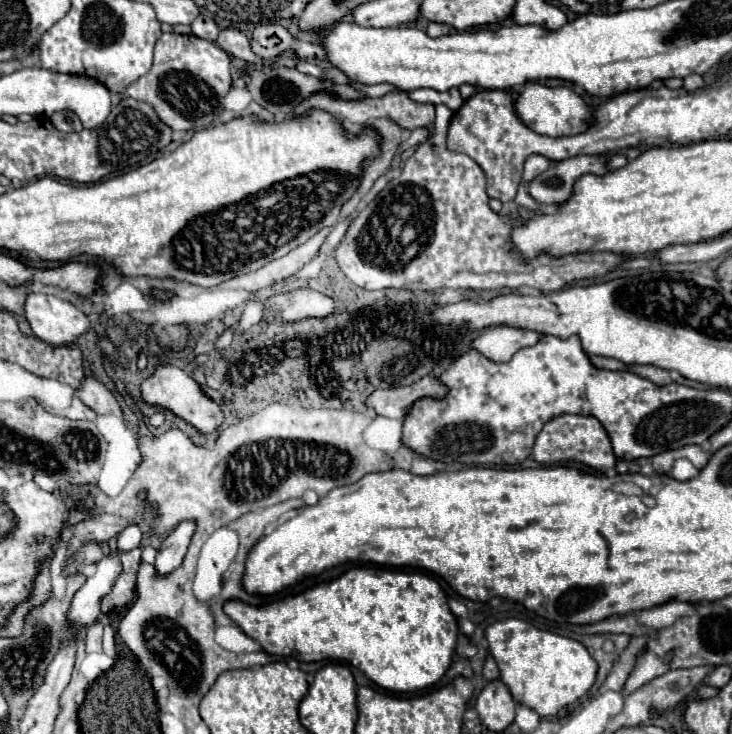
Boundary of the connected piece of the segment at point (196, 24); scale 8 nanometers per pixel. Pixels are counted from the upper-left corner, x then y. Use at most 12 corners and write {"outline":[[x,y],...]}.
{"outline":[[206,10],[190,26],[192,34],[214,42],[220,32]]}

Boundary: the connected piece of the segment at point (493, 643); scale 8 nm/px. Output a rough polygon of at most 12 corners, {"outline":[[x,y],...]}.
{"outline":[[518,618],[488,626],[514,700],[554,716],[598,664],[572,638]]}

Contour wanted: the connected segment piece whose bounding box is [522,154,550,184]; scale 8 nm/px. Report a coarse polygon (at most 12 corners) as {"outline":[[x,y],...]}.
{"outline":[[534,154],[524,164],[522,180],[528,184],[548,168],[548,160]]}

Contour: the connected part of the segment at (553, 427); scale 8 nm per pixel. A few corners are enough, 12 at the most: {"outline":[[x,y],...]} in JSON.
{"outline":[[594,416],[546,422],[532,448],[540,464],[576,460],[614,468],[608,434]]}

